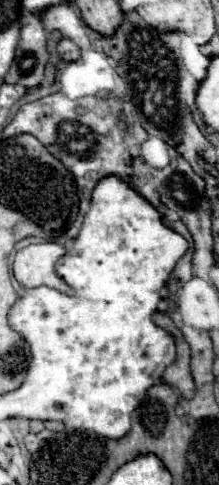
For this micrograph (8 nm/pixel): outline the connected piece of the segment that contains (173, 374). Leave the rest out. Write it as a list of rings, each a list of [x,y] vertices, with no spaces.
[[[156,312],[152,318],[154,318],[154,322],[156,322],[158,326],[162,326],[162,324],[166,326],[166,330],[174,336],[176,346],[178,346],[178,356],[176,356],[176,360],[164,370],[162,380],[164,380],[166,384],[170,384],[170,386],[182,390],[182,396],[184,396],[184,398],[192,398],[194,392],[196,392],[196,386],[194,386],[194,380],[192,380],[192,374],[190,374],[190,346],[188,346],[188,342],[184,340],[182,332],[178,330],[178,326],[172,322],[172,318],[170,318],[168,314]]]

